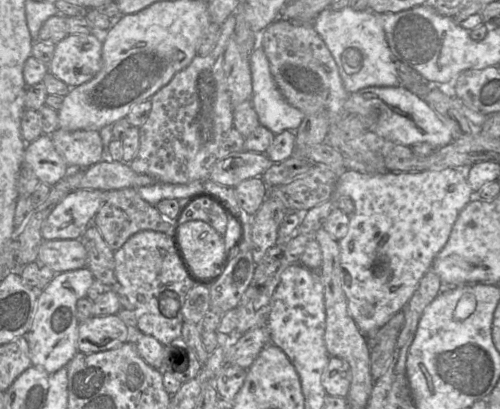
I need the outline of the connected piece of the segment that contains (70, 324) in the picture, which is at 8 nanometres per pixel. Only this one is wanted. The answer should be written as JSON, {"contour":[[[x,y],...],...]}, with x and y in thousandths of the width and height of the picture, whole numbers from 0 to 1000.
{"contour":[[[174,655],[110,670],[84,714],[74,714],[72,763],[52,824],[66,895],[106,914],[130,897],[156,861],[156,797],[152,741],[174,729],[174,711],[188,687]]]}

